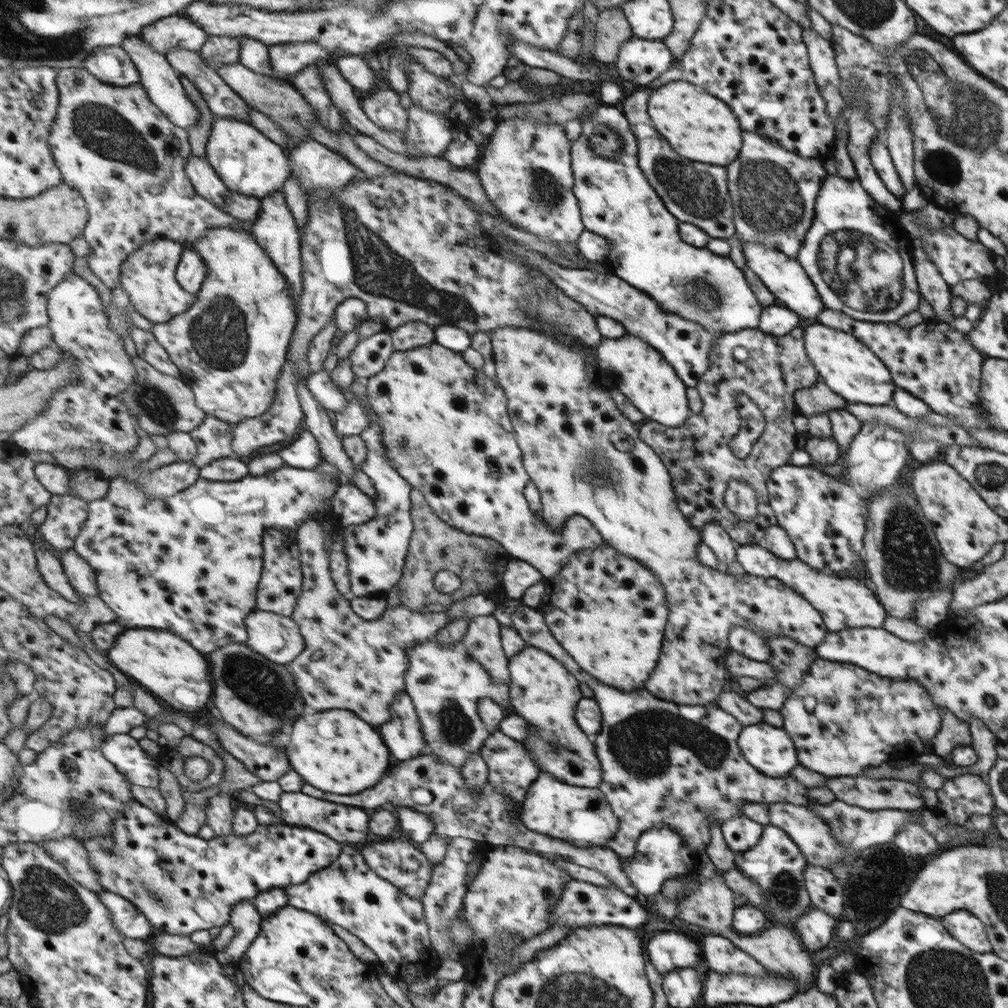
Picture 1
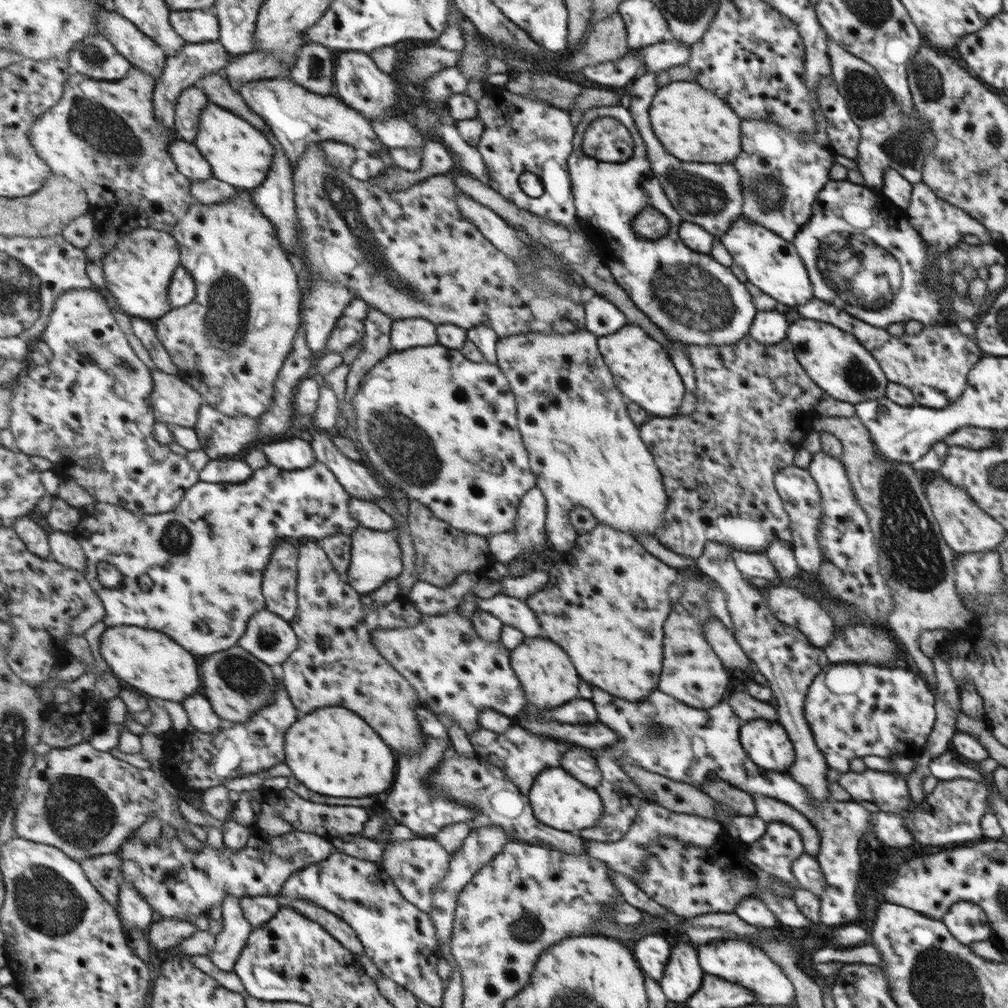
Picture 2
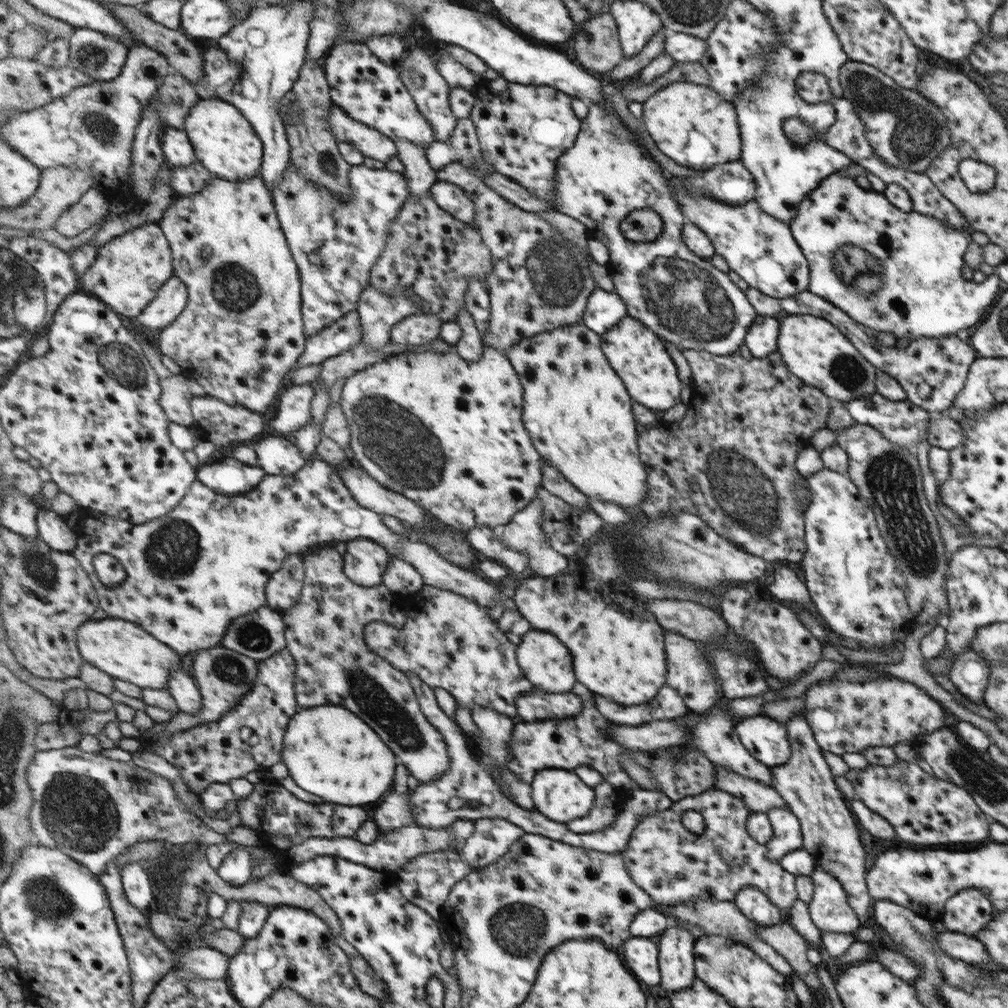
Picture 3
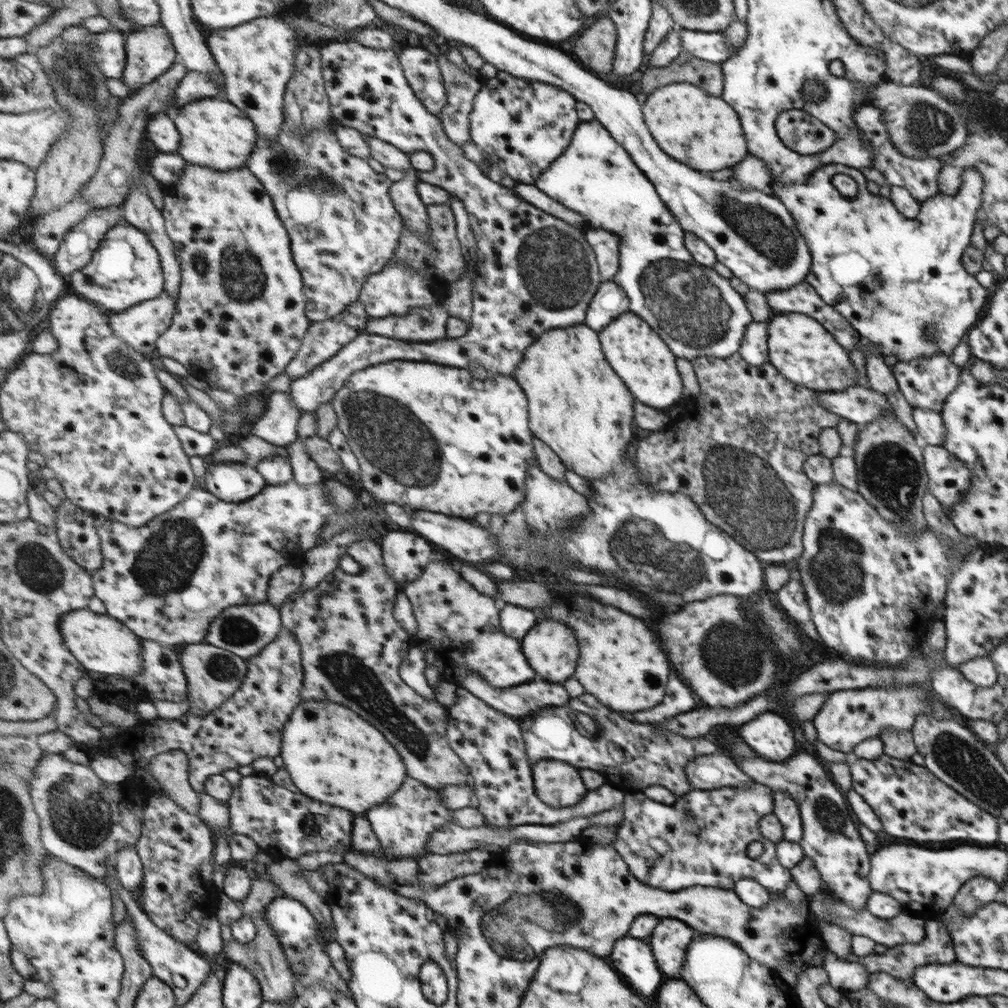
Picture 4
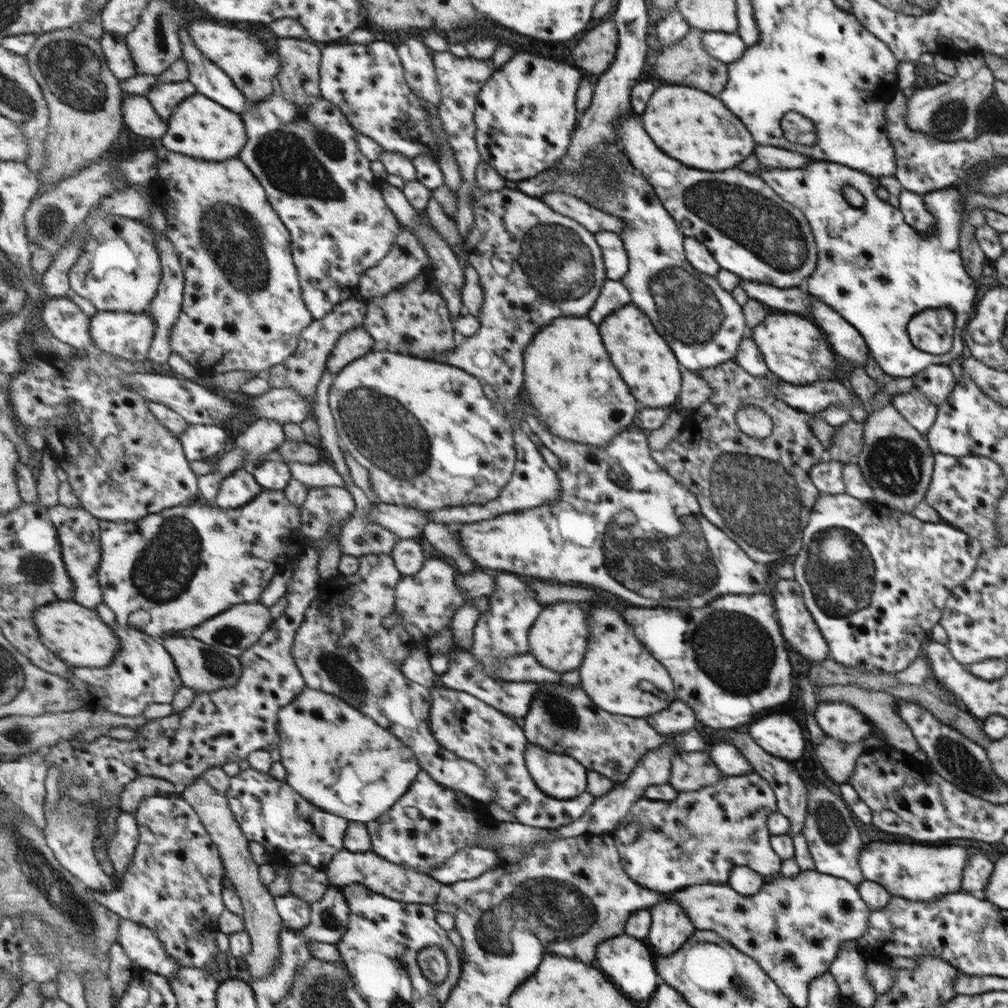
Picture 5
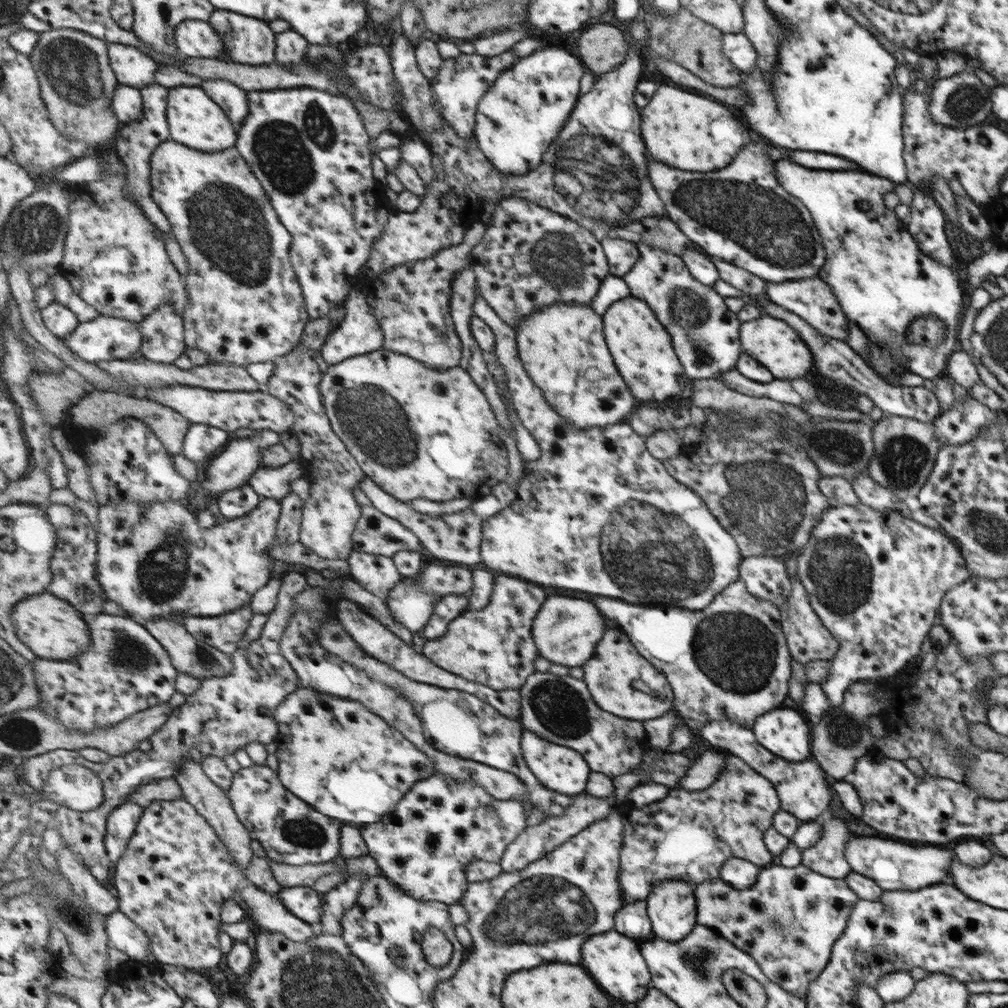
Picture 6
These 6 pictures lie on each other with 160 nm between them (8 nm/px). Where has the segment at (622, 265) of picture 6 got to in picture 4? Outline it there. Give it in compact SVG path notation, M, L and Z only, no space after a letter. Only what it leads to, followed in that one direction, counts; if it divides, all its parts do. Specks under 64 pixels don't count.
M588 227L586 238L594 248L602 280L612 280L618 272L619 238L611 232Z

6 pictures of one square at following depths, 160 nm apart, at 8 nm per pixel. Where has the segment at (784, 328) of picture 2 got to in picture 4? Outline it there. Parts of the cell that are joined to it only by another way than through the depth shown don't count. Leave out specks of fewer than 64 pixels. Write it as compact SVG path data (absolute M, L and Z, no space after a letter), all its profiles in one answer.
M768 321L751 322L746 327L745 337L739 347L738 353L747 364L759 366L767 363L769 359Z

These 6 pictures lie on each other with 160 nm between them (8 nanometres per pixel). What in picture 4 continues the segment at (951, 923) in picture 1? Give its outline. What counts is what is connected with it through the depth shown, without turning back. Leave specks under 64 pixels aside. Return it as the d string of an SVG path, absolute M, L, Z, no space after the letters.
M974 876L964 883L958 894L954 896L952 904L964 914L969 916L984 904L994 902L999 886L994 880L984 876Z

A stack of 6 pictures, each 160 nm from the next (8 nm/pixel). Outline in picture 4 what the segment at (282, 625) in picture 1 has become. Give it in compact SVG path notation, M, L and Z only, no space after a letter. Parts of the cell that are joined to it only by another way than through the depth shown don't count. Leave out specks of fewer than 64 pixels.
M269 602L231 606L223 611L210 625L210 634L206 643L223 648L249 660L261 654L269 644L273 643L282 632L282 611Z

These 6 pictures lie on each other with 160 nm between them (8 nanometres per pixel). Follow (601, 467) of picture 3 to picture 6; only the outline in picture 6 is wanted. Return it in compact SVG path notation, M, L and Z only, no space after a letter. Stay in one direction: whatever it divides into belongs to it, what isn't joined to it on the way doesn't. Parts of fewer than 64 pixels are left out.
M551 305L526 316L518 324L518 349L528 375L543 390L549 404L581 430L623 422L629 416L635 400L617 374L601 334L601 318L591 306Z

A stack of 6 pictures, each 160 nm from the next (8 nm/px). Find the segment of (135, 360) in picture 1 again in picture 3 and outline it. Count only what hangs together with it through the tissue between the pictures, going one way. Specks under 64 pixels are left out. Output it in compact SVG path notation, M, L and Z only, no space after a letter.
M182 373L182 376L170 376L163 377L161 379L162 385L162 398L160 403L168 416L170 422L177 424L187 425L188 427L193 426L194 424L194 412L192 410L192 398L197 392L197 396L202 397L208 394L208 392L203 388L197 381L190 379L185 374Z

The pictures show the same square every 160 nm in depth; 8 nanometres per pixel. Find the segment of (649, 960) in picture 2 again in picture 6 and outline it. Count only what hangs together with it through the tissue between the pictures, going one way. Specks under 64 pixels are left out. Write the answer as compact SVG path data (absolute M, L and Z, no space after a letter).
M611 930L593 935L586 942L587 946L584 944L583 947L583 952L587 952L585 968L595 976L595 980L599 980L599 984L603 984L605 992L611 992L611 996L625 1002L635 1002L646 995L647 984L652 982L651 972L647 972L646 961L631 937Z

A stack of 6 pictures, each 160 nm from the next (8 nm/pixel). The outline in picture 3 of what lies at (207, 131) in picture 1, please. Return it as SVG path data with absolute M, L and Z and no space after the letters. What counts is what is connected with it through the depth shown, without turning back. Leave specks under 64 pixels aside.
M172 71L159 85L158 93L150 104L169 127L186 130L186 120L191 109L201 99L195 84L183 75Z

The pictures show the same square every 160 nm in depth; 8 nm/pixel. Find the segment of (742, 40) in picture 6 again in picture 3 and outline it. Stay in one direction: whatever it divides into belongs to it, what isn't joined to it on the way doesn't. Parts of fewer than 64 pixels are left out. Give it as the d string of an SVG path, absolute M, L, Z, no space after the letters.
M667 32L662 52L666 52L674 62L698 62L705 47L704 39L682 32Z

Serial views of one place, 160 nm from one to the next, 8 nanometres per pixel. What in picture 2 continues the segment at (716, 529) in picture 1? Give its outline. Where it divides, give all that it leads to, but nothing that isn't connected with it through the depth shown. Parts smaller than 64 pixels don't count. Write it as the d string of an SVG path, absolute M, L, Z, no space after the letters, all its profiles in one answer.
M717 541L707 542L702 548L695 564L699 570L715 582L716 588L725 595L726 609L731 617L734 628L734 640L739 644L752 667L758 674L765 677L771 692L774 692L776 706L776 722L783 725L788 732L789 739L794 744L794 766L790 767L787 776L803 786L814 801L830 801L830 784L827 783L825 757L813 739L805 718L805 692L807 682L814 678L826 667L827 660L823 654L823 647L811 645L806 636L791 625L779 622L761 600L757 587L749 586L738 568L731 560L731 550L727 545Z

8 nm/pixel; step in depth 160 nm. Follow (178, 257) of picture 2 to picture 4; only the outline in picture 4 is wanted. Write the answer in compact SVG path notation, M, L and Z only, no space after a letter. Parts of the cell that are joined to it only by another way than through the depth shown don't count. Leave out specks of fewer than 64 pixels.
M125 222L111 229L105 236L105 241L101 243L95 251L93 260L77 272L69 276L69 287L71 292L79 294L80 297L95 303L103 310L112 313L126 312L132 307L143 302L159 298L166 288L166 277L162 267L162 256L158 248L154 246L145 232L142 232L134 225Z

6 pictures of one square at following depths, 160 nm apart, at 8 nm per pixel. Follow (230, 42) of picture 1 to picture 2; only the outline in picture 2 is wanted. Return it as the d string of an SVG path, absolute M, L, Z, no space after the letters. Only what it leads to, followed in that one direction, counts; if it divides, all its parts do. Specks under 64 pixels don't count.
M221 41L193 44L186 43L177 56L171 56L166 64L160 82L156 84L154 92L155 112L158 119L167 127L174 129L176 123L176 104L184 90L198 85L208 74L222 74L224 68L230 63L232 55L221 44Z

